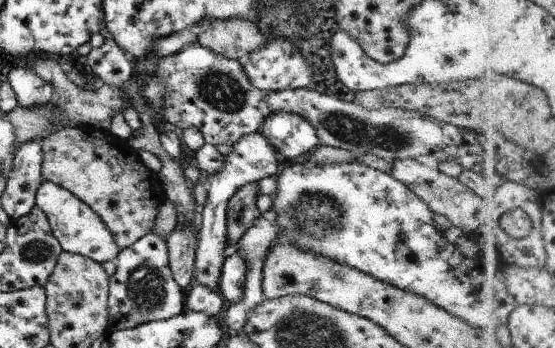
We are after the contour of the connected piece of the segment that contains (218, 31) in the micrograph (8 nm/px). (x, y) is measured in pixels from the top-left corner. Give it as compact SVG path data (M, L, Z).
M203 18L191 29L197 34L196 42L201 47L241 62L248 53L260 50L265 41L253 22L241 18Z

